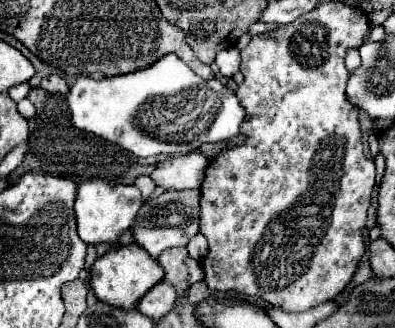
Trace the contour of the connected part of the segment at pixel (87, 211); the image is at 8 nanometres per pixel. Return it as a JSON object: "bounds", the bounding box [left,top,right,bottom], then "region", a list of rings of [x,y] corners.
{"bounds":[75,181,143,247],"region":[[[83,181],[77,189],[75,201],[79,237],[87,245],[109,243],[111,247],[117,247],[119,237],[127,229],[131,229],[141,203],[143,203],[141,191],[135,185],[109,185],[105,181]]]}

